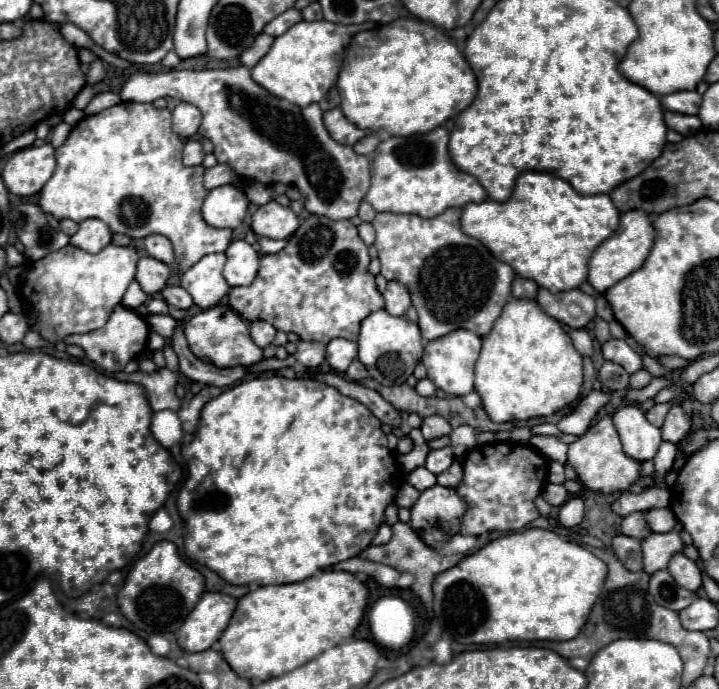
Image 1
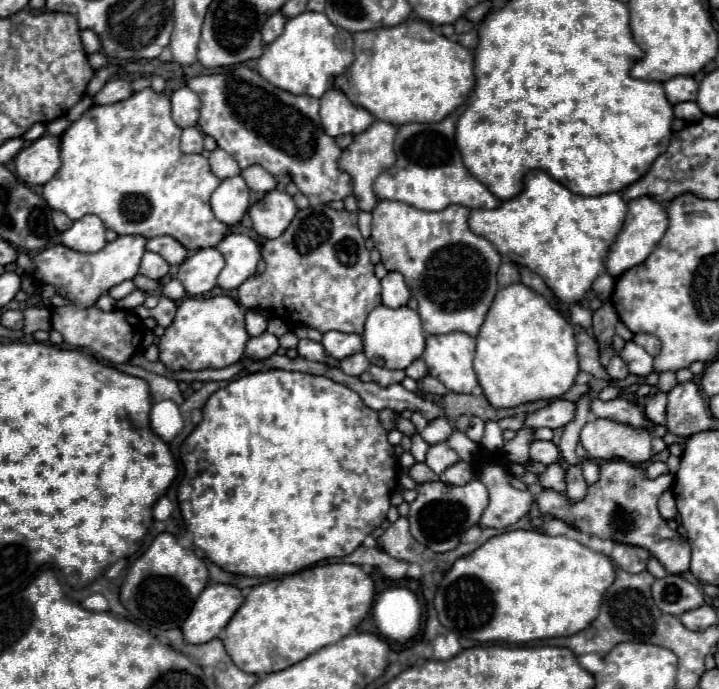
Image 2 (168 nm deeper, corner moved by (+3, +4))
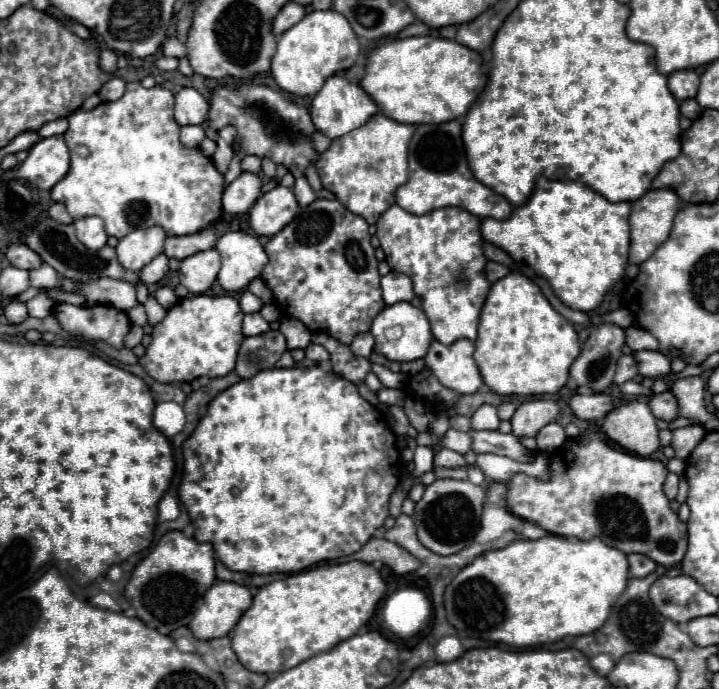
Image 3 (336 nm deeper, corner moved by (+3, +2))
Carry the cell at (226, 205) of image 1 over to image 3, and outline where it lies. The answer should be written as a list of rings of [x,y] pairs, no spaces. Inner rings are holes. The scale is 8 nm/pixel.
[[[242,172],[234,182],[230,182],[224,190],[222,206],[230,216],[242,216],[250,210],[250,206],[260,196],[260,176]]]

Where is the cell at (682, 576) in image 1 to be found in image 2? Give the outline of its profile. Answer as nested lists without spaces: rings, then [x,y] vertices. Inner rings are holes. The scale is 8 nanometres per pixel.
[[[604,460],[600,462],[600,476],[594,484],[588,486],[586,498],[580,502],[570,502],[564,492],[542,488],[534,502],[538,504],[544,516],[558,518],[566,524],[574,524],[576,530],[586,532],[590,536],[608,538],[620,544],[632,544],[646,548],[650,556],[654,556],[670,574],[682,574],[690,564],[690,544],[684,536],[668,526],[668,522],[658,512],[658,498],[664,490],[672,486],[672,474],[662,474],[650,480],[644,468],[634,466],[624,460]],[[604,480],[608,480],[604,484]]]

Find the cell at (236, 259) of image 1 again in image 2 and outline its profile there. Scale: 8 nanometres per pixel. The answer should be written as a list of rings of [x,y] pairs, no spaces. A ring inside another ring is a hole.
[[[230,232],[216,248],[226,260],[226,266],[218,276],[220,288],[234,290],[246,278],[256,274],[260,262],[260,246],[250,236],[240,232]]]

